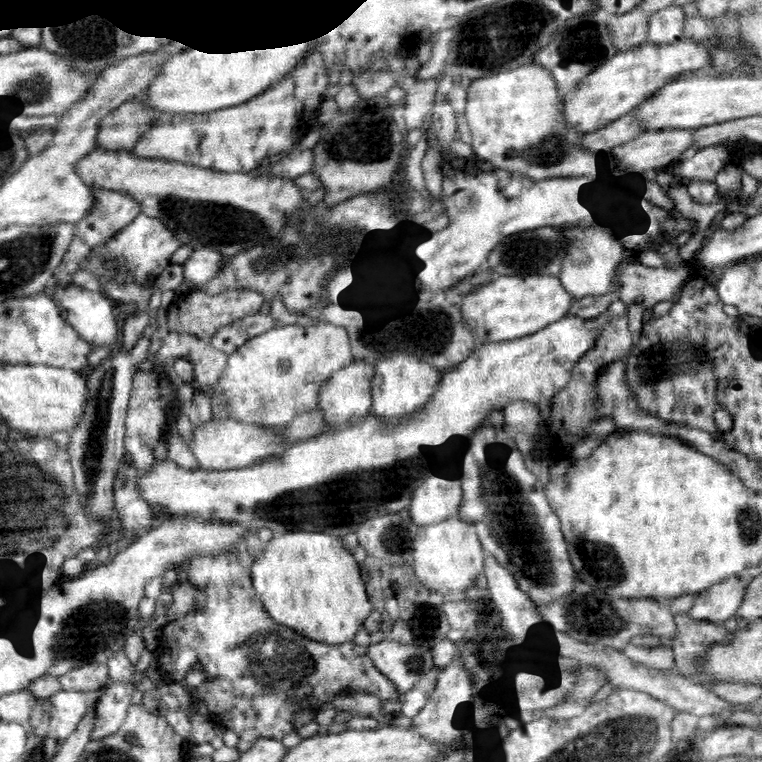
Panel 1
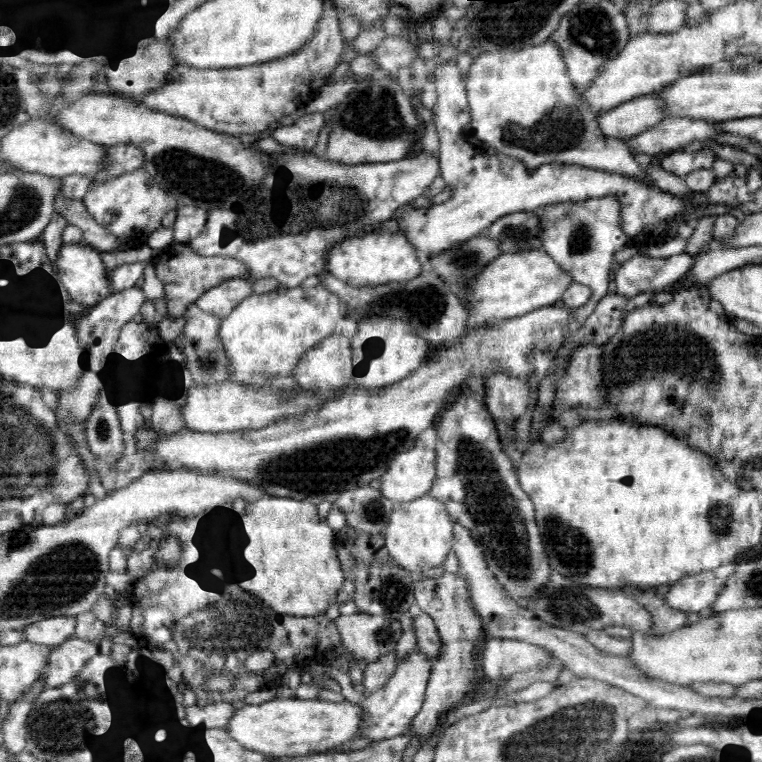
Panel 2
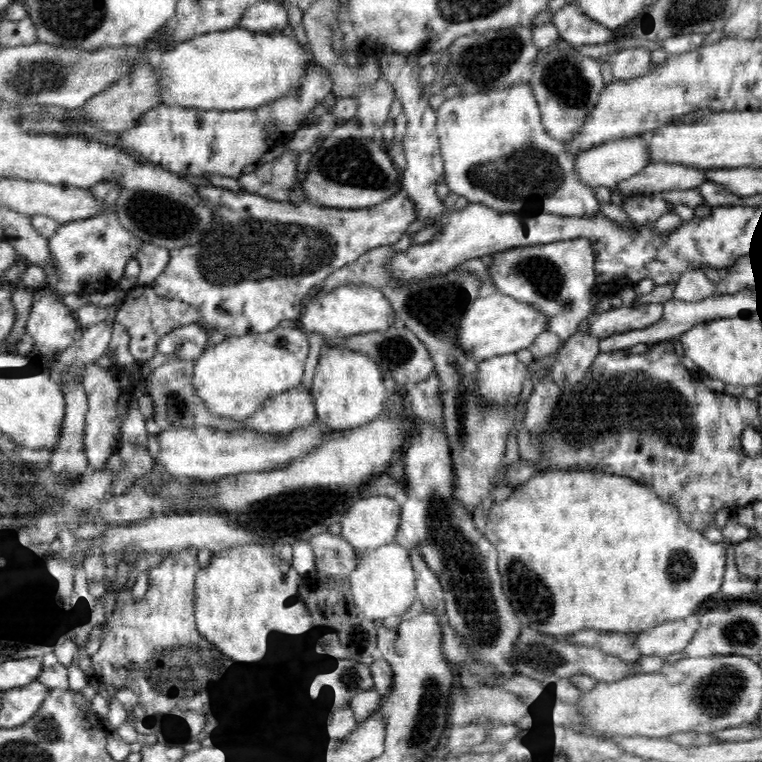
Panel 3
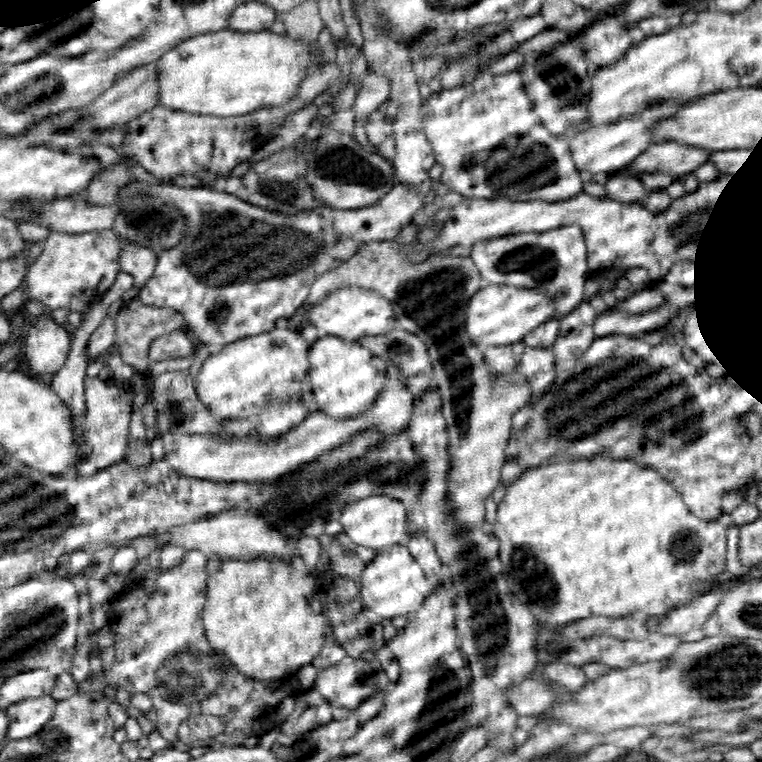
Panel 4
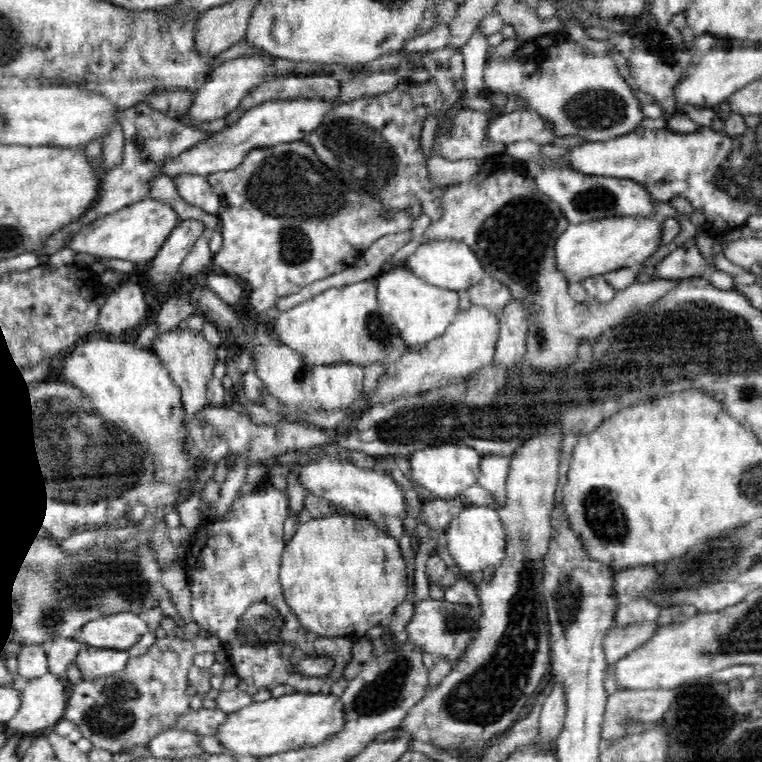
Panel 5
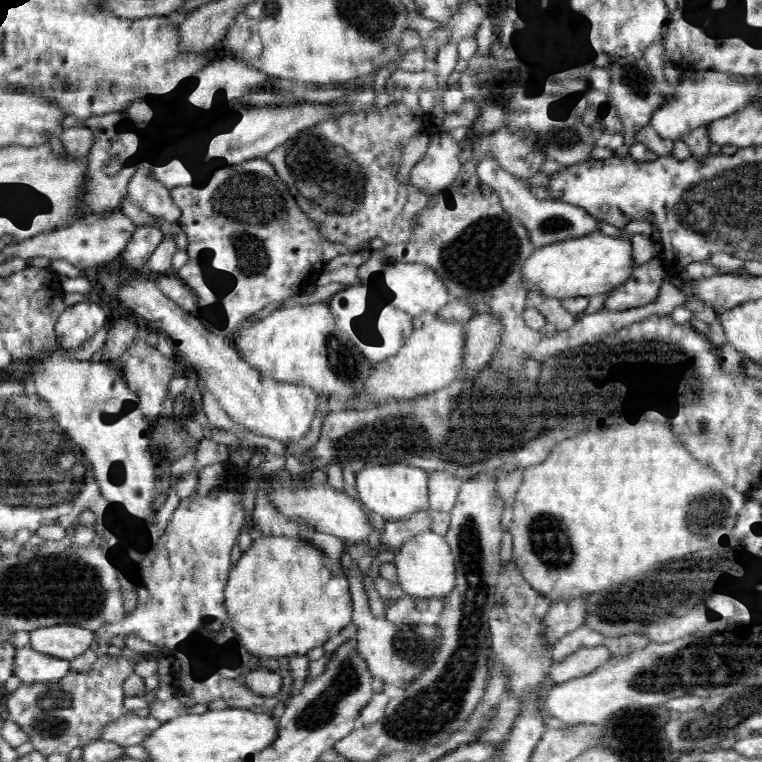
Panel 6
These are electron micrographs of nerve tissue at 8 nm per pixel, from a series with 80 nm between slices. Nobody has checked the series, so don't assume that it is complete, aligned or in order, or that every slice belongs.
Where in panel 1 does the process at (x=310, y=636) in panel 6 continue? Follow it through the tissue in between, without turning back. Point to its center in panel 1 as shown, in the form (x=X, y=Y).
(x=307, y=581)

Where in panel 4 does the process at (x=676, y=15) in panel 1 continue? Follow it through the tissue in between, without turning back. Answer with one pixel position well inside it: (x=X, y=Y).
(x=608, y=42)

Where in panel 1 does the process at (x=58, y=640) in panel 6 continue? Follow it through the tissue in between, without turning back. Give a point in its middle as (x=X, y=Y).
(x=90, y=677)

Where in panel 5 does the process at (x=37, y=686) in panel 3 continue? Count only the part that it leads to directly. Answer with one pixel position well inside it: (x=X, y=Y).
(x=95, y=663)

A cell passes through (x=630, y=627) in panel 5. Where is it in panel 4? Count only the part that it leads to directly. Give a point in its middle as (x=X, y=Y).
(x=532, y=698)

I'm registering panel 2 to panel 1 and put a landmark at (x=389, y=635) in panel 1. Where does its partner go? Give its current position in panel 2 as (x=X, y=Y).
(x=357, y=604)

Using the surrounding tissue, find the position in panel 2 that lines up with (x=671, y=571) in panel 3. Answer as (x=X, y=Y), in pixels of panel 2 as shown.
(x=707, y=524)

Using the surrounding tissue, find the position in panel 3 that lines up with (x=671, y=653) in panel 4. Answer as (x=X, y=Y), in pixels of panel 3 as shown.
(x=659, y=671)

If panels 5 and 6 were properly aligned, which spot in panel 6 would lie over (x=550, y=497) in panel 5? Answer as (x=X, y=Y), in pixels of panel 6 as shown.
(x=500, y=521)

